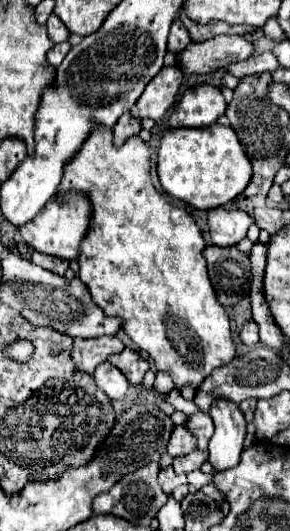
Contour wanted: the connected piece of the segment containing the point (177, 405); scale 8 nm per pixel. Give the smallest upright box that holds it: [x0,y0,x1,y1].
[166,388,198,415]

